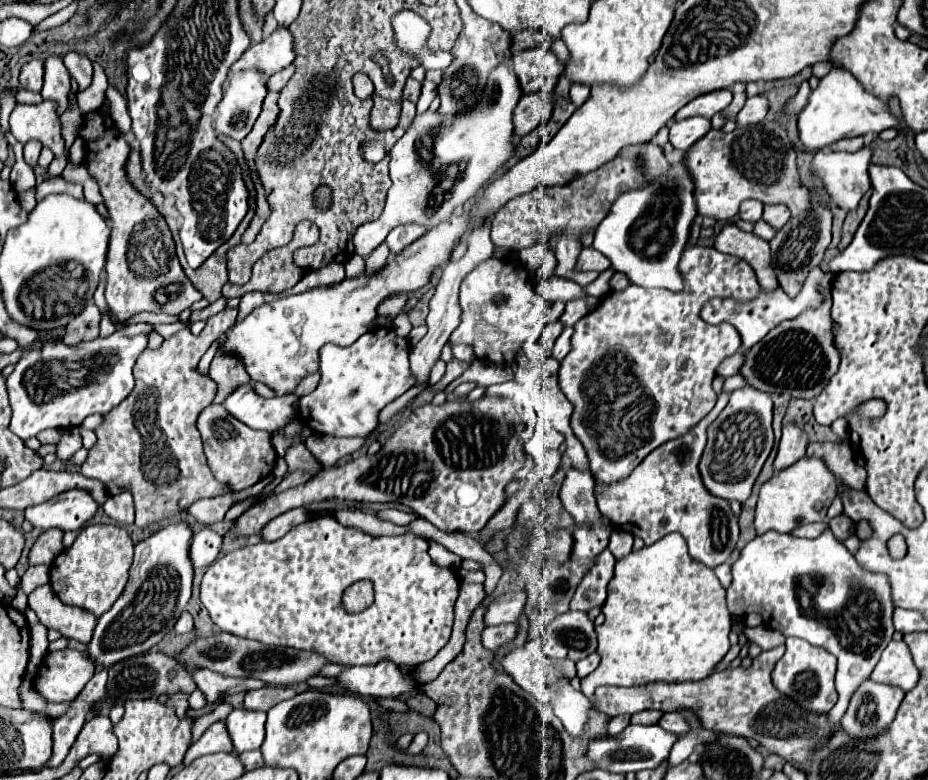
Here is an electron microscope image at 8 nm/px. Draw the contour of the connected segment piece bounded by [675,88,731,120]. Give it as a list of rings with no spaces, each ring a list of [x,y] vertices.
[[[725,88],[725,90],[707,92],[707,94],[701,94],[701,96],[693,98],[689,104],[685,104],[685,106],[675,114],[675,118],[677,118],[677,120],[689,118],[689,116],[711,118],[711,116],[715,116],[717,112],[725,110],[729,104],[731,104],[731,90]]]

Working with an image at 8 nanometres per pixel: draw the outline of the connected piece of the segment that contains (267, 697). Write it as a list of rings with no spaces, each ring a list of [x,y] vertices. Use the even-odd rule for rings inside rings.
[[[265,686],[261,690],[251,690],[251,692],[245,694],[245,708],[267,712],[271,706],[275,706],[277,702],[287,700],[291,696],[295,696],[293,688],[287,688],[287,686]]]

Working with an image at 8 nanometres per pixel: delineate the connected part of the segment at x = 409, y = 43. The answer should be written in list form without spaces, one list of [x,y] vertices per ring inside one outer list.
[[[399,10],[391,18],[395,46],[411,56],[417,56],[425,70],[445,70],[451,64],[449,52],[435,52],[427,46],[431,26],[413,10]]]

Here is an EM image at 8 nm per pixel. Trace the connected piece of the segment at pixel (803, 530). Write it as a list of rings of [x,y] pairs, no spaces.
[[[821,522],[821,524],[803,524],[803,526],[795,528],[793,534],[795,534],[795,536],[805,536],[805,538],[815,538],[817,534],[821,534],[823,528],[825,528],[823,522]]]

